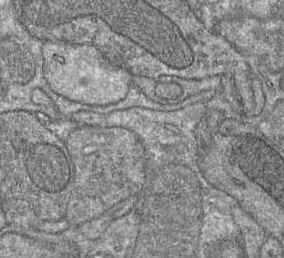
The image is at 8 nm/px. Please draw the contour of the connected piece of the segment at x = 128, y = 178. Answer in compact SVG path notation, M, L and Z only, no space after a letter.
M79 125L69 134L65 146L74 165L74 186L65 215L70 226L81 226L142 190L145 150L133 131L123 127Z

